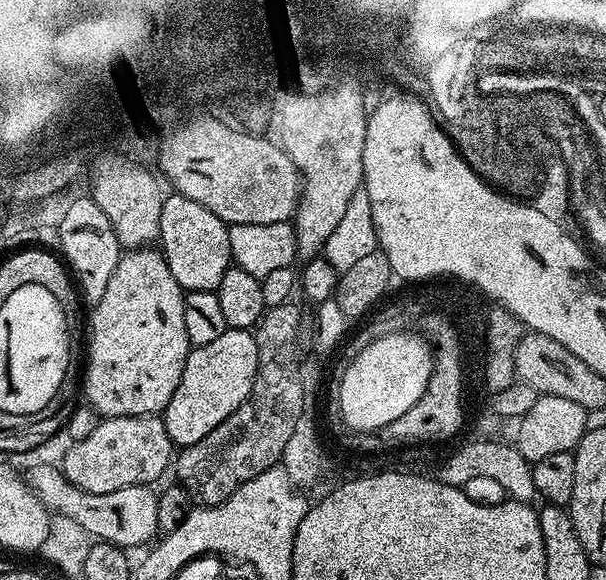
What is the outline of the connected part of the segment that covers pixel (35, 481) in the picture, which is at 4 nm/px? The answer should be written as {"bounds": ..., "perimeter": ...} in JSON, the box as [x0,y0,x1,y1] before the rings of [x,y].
{"bounds":[29,465,158,550],"perimeter":[[[39,465],[29,476],[29,484],[52,514],[68,516],[83,525],[92,539],[108,545],[118,545],[124,550],[135,546],[146,546],[156,540],[158,527],[158,496],[146,485],[121,487],[108,493],[86,493],[81,491],[63,474],[62,468]]]}

